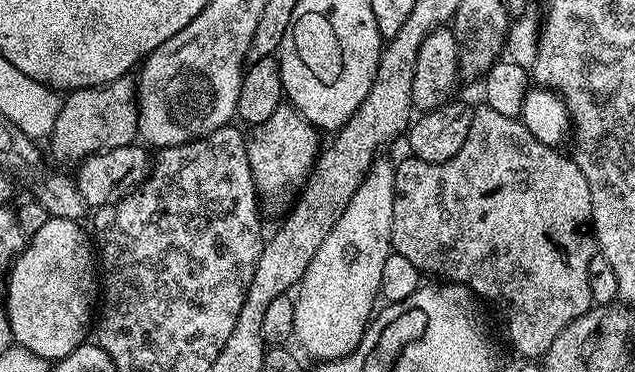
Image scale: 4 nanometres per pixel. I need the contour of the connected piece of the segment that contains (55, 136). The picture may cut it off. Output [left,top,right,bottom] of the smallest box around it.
[49,77,139,164]

